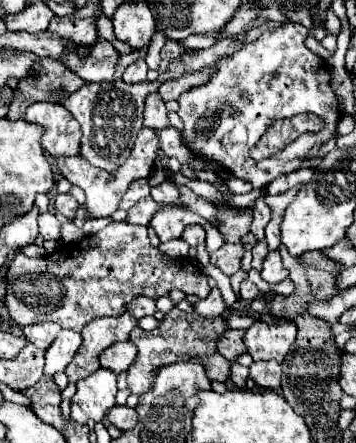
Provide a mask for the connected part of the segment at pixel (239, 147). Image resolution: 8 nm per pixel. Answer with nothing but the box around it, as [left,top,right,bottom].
[179,23,339,189]

